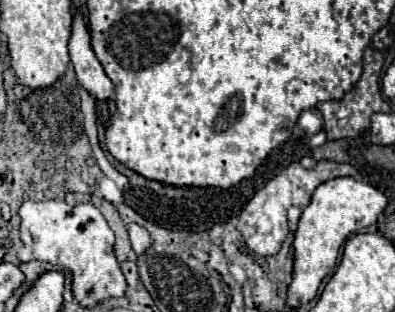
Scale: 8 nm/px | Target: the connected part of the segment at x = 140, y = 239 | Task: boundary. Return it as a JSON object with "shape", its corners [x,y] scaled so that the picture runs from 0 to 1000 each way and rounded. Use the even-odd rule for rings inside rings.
{"shape":[[[342,715],[327,721],[322,740],[327,740],[332,779],[337,779],[337,804],[342,804],[347,817],[357,817],[357,811],[382,785],[382,760],[377,760],[377,747],[372,747],[362,728],[342,721]]]}

